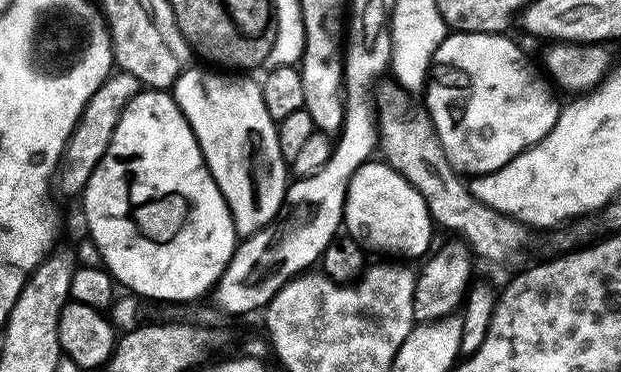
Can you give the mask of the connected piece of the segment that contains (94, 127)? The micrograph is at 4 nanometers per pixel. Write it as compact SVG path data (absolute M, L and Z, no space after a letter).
M118 71L110 75L108 79L101 84L99 90L92 95L90 102L91 108L87 112L87 118L83 121L83 126L79 128L73 146L71 146L71 167L63 165L62 172L57 181L57 190L67 198L78 197L84 191L85 184L94 170L94 166L101 160L103 153L106 152L110 144L110 136L113 133L121 109L124 105L136 95L140 89L141 83L135 75L129 72Z

